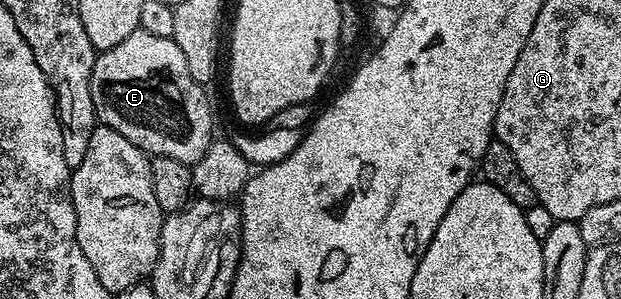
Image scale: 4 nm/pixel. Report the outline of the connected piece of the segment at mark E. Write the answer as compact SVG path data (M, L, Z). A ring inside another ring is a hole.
M139 27L129 34L125 42L117 42L109 50L98 53L95 57L93 74L91 75L91 93L95 107L95 119L104 128L117 130L117 134L125 134L133 146L137 146L148 157L164 156L177 162L194 166L211 145L211 104L207 101L204 85L197 83L189 74L189 66L185 66L185 54L181 54L181 46L171 38L157 38L157 34L149 34Z

